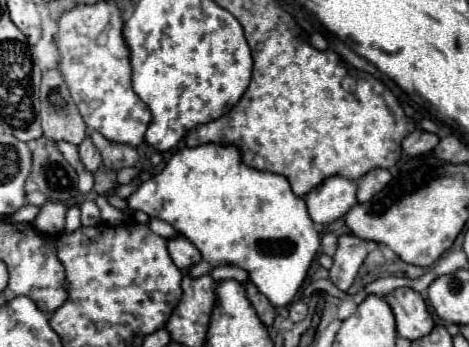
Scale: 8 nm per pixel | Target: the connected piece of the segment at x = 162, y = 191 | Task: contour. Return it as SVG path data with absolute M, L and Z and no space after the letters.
M203 144L197 148L185 146L177 150L163 172L143 182L127 202L129 212L141 210L151 218L165 220L199 248L203 260L189 270L193 278L209 274L211 268L221 264L239 266L249 272L251 282L271 300L273 306L287 306L293 300L321 246L319 232L307 212L307 204L303 198L293 194L287 178L245 166L241 162L241 152L235 146Z

